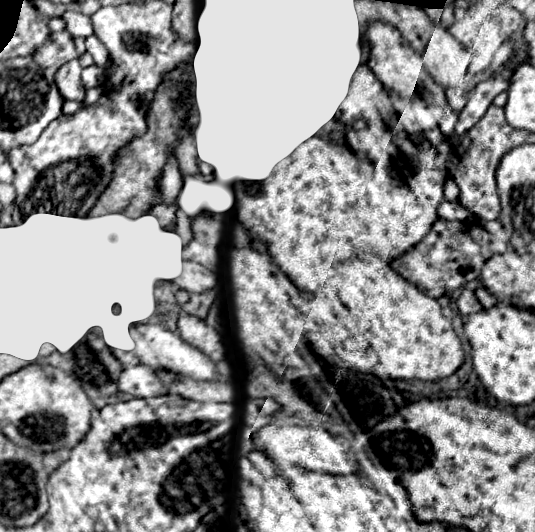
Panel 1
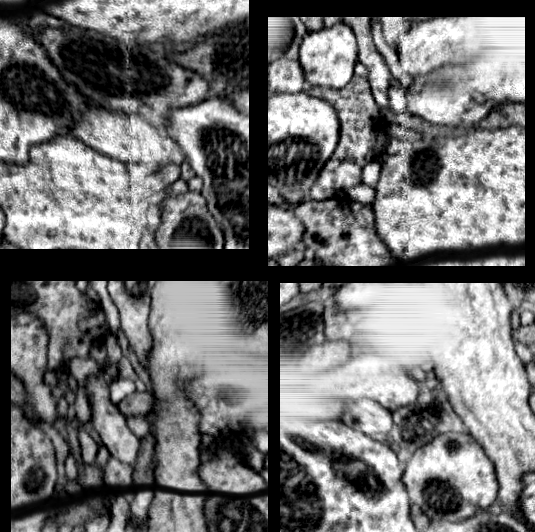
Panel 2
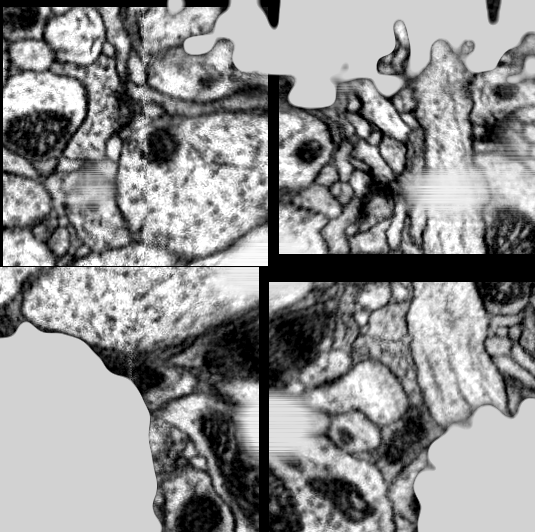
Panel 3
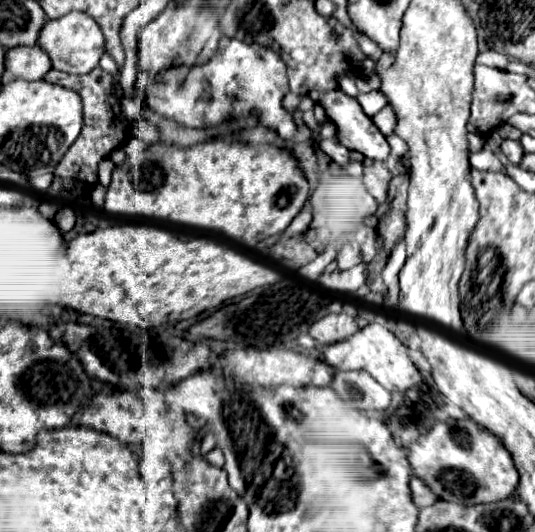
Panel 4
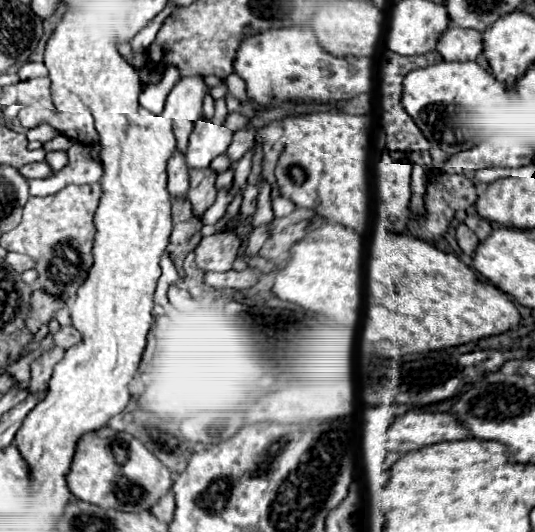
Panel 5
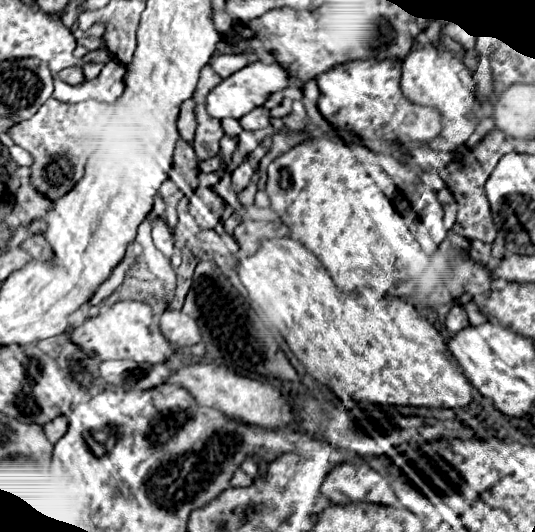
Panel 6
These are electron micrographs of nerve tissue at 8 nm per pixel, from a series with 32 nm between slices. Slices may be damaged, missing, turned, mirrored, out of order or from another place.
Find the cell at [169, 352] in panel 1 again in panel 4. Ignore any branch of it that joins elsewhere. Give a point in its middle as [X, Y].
[375, 349]

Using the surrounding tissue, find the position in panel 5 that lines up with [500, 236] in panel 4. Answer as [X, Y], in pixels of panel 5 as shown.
[66, 227]

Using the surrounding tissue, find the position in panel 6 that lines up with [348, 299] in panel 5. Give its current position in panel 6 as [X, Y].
[289, 307]

